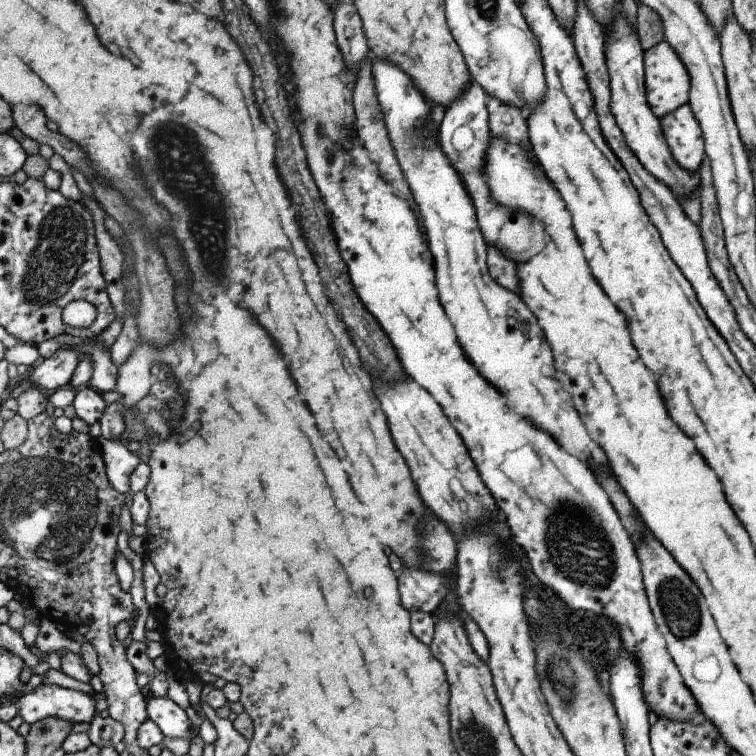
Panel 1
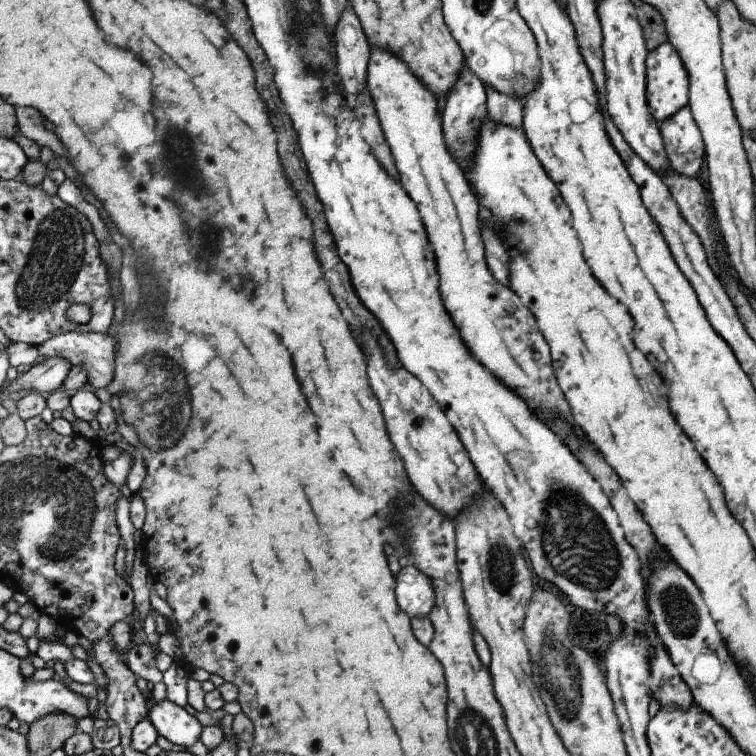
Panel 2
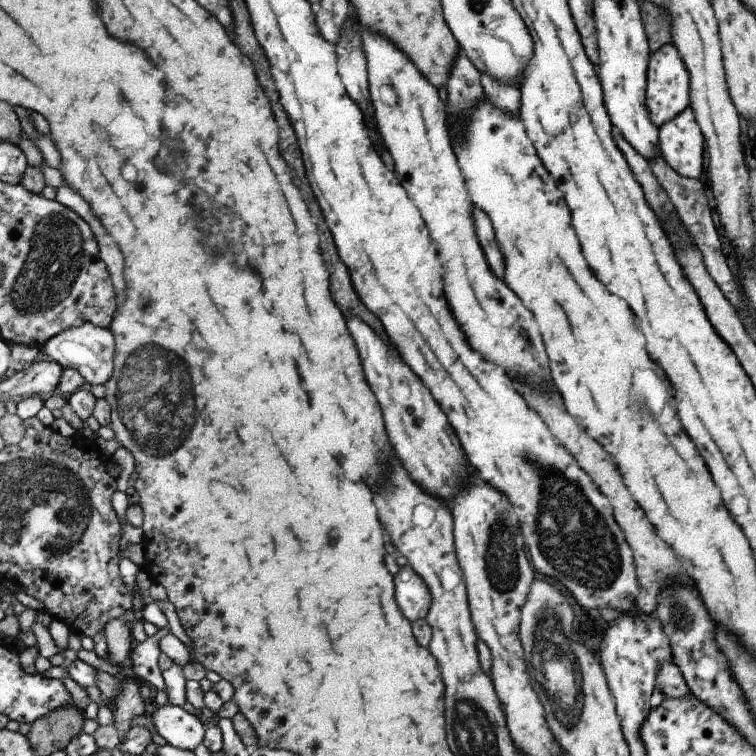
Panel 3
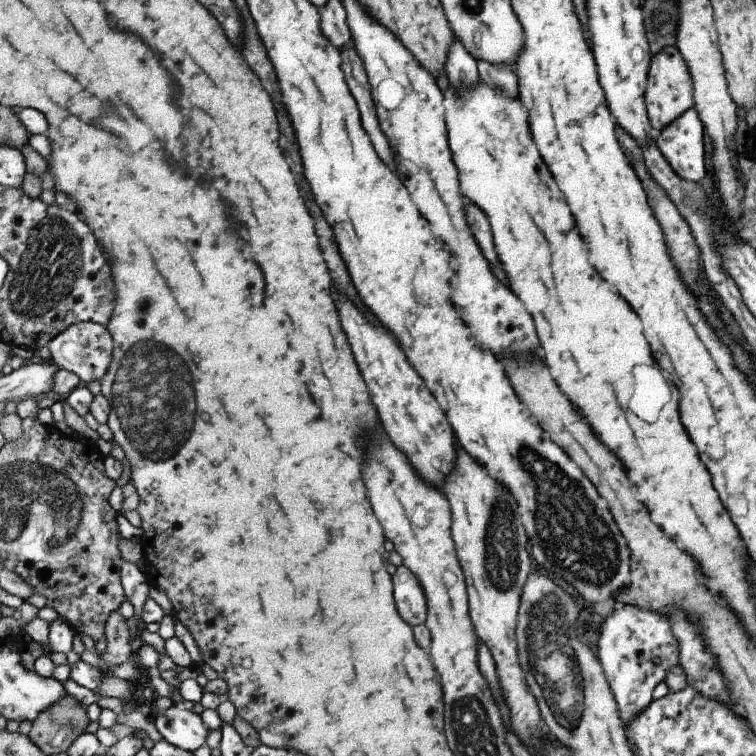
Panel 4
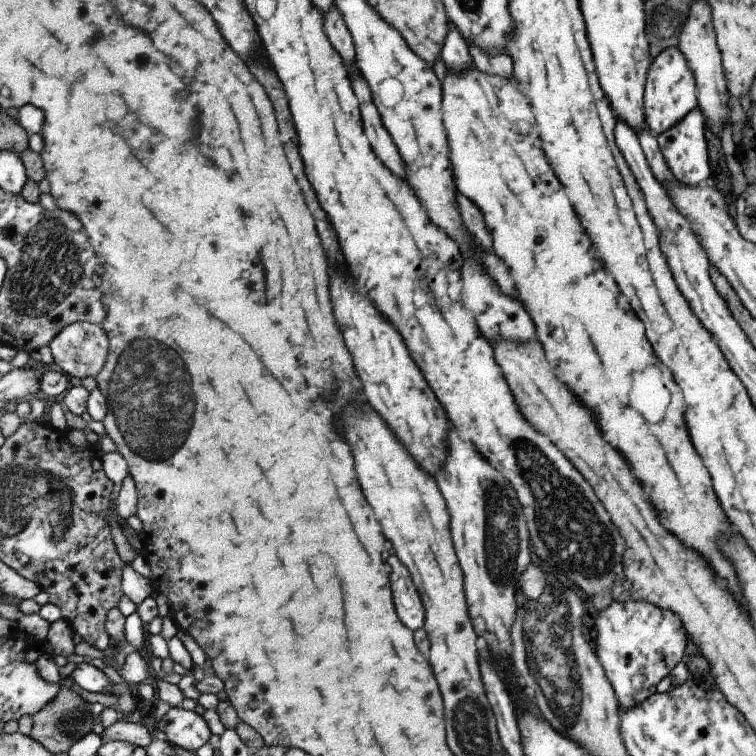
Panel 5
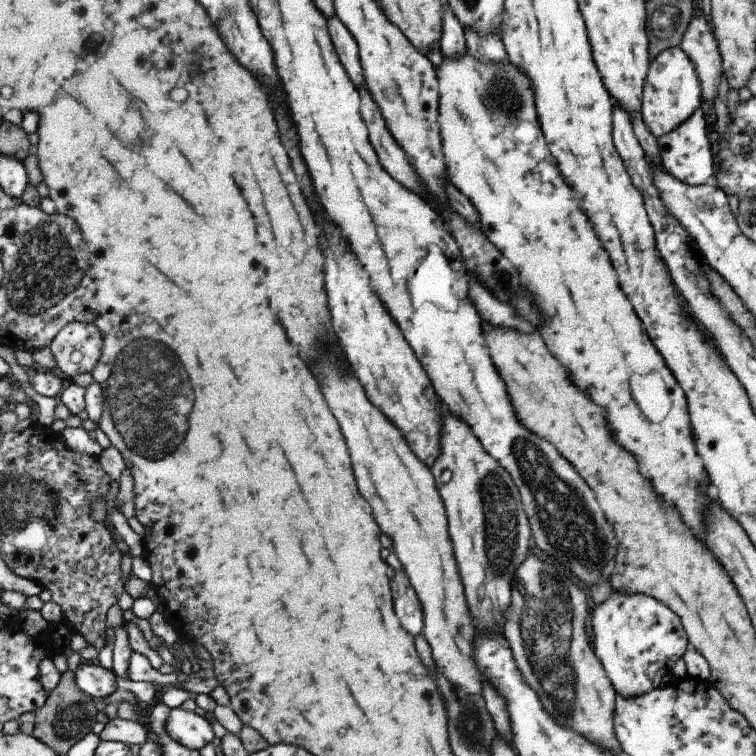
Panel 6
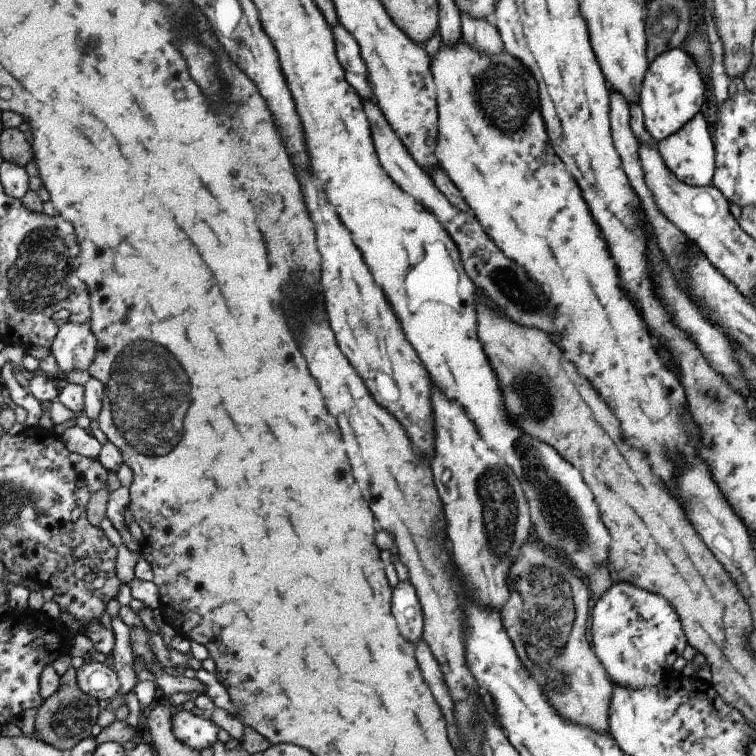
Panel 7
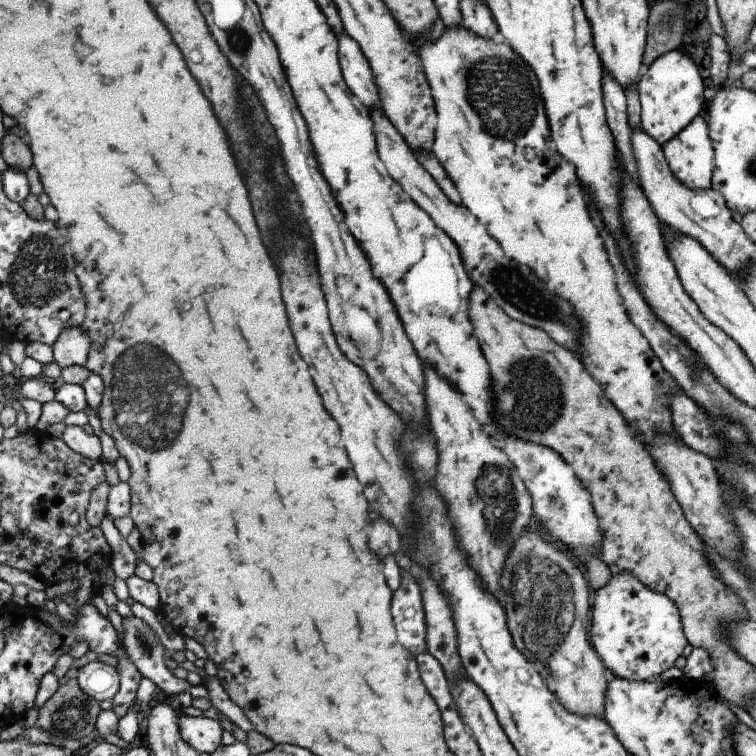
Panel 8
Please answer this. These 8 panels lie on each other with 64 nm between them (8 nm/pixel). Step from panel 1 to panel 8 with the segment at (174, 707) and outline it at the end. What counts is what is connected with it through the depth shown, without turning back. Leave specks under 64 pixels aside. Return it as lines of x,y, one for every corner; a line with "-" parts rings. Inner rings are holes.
181,716
181,734
191,744
197,748
201,754
215,754
221,748
221,738
223,738
223,726
217,720
211,720
207,716
201,718
191,718
191,716

